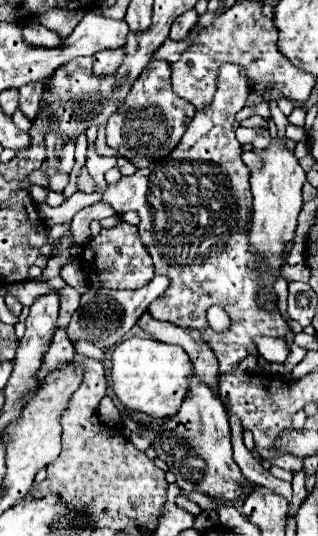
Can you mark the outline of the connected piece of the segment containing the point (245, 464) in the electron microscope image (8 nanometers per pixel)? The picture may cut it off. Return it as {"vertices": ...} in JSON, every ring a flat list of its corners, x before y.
{"vertices":[[228,416,230,420,230,430,232,430,232,446,234,446,234,460,240,466,242,474,252,480,254,484,260,484,280,496,284,496,288,500,288,506,292,504,292,486,290,482,278,480,274,478,270,472,266,472,260,464,260,460,256,460,256,456,252,456,252,452,246,450,244,442,242,442,242,430,240,430,240,420,236,416]]}

